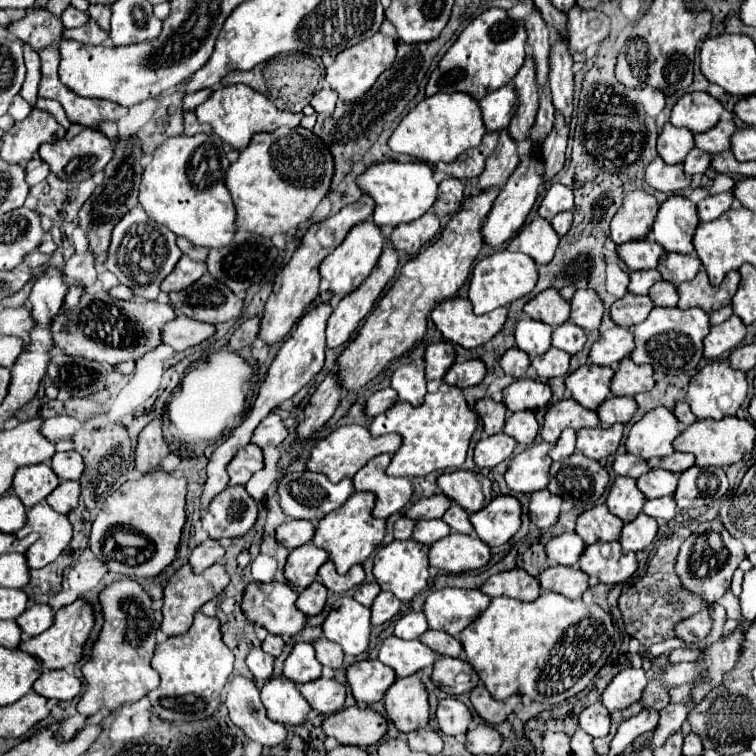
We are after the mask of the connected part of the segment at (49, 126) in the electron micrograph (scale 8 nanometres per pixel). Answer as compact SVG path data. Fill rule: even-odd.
M33 109L27 119L15 123L1 137L1 159L7 163L25 165L37 153L39 145L55 143L65 137L65 129L47 111Z

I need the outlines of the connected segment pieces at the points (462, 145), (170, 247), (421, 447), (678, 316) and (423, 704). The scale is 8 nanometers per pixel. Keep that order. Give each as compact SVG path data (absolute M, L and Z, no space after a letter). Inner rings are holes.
M437 93L425 97L413 111L409 111L399 127L389 137L389 147L395 153L411 155L425 163L451 163L463 151L477 147L485 135L485 125L481 123L481 111L477 101L465 93Z
M141 205L133 207L129 213L121 217L121 221L113 227L111 245L107 249L107 259L101 263L107 271L115 273L119 283L133 289L133 299L153 301L159 295L161 281L173 271L175 263L183 255L175 243L175 233L165 225L147 217Z
M441 383L437 393L427 393L423 405L413 407L411 403L397 401L385 413L373 417L369 431L371 435L387 435L397 433L403 437L401 447L391 457L389 467L385 469L387 475L393 477L421 477L429 475L437 469L447 467L461 467L469 449L471 435L477 427L477 415L467 407L467 401L461 389Z
M653 307L649 317L635 325L635 349L631 351L631 359L635 363L653 365L655 373L679 375L693 371L703 357L703 339L709 333L709 315L699 307L691 309L663 309Z
M401 677L385 691L385 709L401 733L427 727L429 701L419 677Z

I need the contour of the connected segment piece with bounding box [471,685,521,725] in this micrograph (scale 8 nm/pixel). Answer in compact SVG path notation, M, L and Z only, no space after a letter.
M477 685L471 691L471 703L473 703L477 715L485 723L497 725L497 723L503 723L507 719L507 715L515 711L515 707L521 703L521 695L513 695L505 701L495 701L483 685Z

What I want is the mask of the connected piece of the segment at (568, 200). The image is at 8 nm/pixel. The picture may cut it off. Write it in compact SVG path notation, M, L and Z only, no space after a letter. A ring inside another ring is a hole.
M555 183L543 197L539 205L539 215L545 219L553 219L557 213L571 209L573 209L573 191L561 183Z

